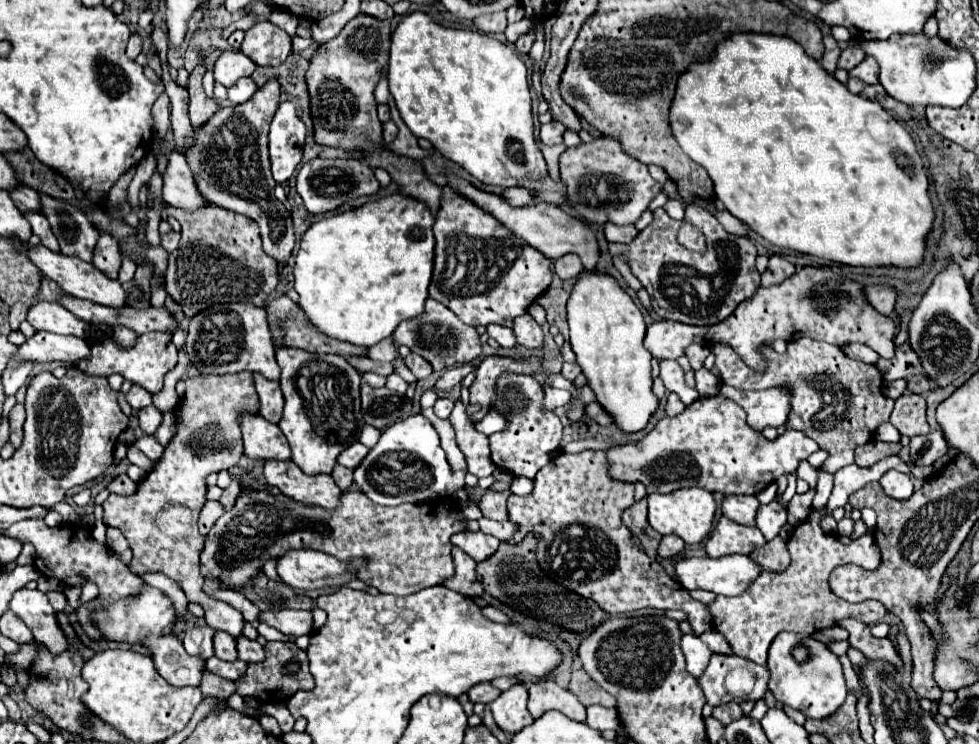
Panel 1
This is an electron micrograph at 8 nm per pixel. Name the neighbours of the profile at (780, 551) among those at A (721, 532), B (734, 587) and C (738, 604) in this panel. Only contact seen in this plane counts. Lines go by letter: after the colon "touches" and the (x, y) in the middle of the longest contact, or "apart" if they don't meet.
A: touches (756, 548)
B: touches (754, 563)
C: touches (788, 564)

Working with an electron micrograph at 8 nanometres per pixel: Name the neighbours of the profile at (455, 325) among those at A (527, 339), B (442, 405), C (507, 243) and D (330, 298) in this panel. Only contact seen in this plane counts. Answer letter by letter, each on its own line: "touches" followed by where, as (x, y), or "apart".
A: apart
B: apart
C: touches (452, 311)
D: touches (411, 317)

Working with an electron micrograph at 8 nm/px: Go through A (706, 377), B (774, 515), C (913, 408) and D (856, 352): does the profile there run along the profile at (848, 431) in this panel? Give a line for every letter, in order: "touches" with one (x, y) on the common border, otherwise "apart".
A: touches (718, 375)
B: apart
C: touches (891, 411)
D: touches (855, 359)

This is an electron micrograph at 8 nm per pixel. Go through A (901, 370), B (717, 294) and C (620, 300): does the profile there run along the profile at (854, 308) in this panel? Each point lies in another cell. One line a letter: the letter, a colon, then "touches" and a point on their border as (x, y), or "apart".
A: touches (889, 357)
B: touches (713, 323)
C: touches (644, 345)

